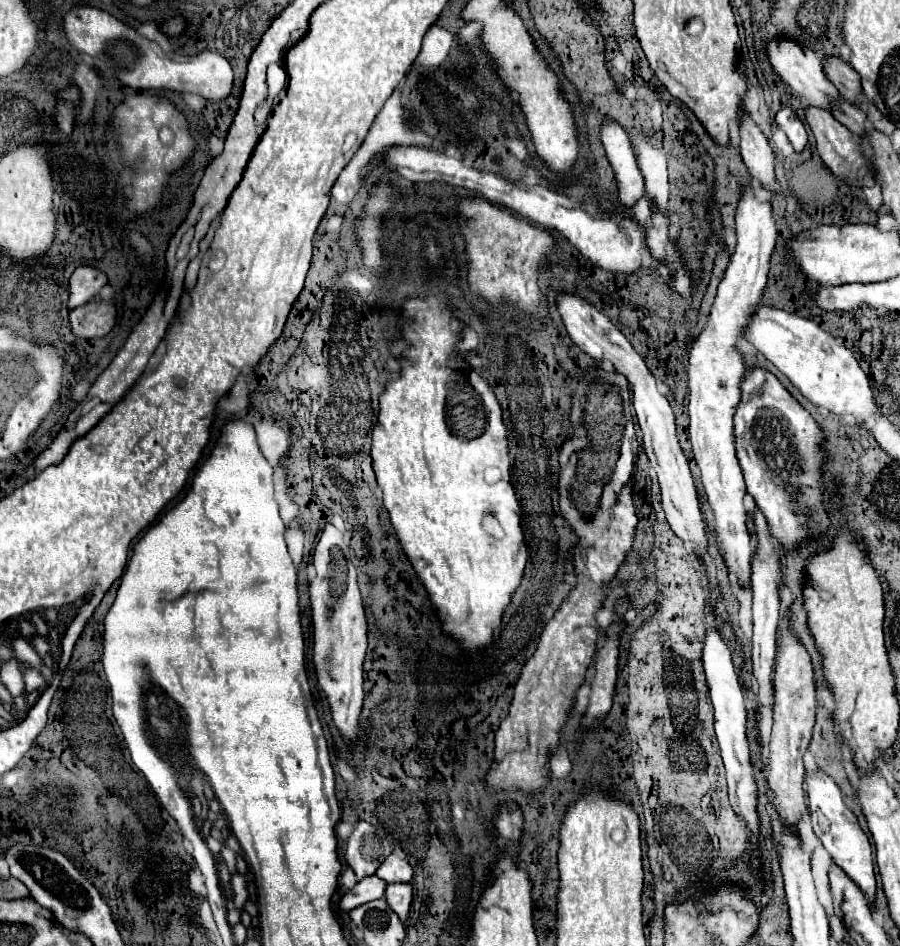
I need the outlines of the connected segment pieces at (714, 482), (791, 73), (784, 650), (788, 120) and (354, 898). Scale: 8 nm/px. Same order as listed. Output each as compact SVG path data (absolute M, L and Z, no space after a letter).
M749 179L749 183L743 189L735 217L737 247L735 253L731 255L731 263L725 271L725 277L719 283L719 291L709 315L709 325L695 339L689 353L689 385L691 385L689 435L693 443L693 453L701 469L701 479L709 505L715 513L715 529L725 547L727 571L733 573L739 579L739 585L743 585L745 589L749 589L749 577L751 577L749 559L753 555L753 543L745 525L747 509L743 505L743 497L747 489L739 467L739 459L735 455L735 431L733 431L733 415L741 401L739 383L743 381L747 371L737 343L739 339L743 339L743 333L751 323L751 317L761 305L761 297L767 287L769 261L777 243L777 227L775 227L771 203L767 199L759 201L755 197L757 189L761 189L761 183L757 179Z
M791 39L769 41L767 53L769 53L769 61L771 61L775 73L781 75L781 79L785 83L789 83L793 91L797 91L803 99L807 99L811 103L811 107L831 109L833 101L841 99L839 91L835 89L835 85L827 79L827 75L823 71L823 57L819 57L817 53L805 53L803 47Z
M789 607L785 609L785 617L781 623L781 639L777 651L777 667L775 667L775 705L773 705L773 733L769 743L769 789L773 791L773 803L781 823L799 835L799 821L803 811L807 809L805 801L805 767L803 755L811 741L811 729L815 725L815 679L813 679L813 663L803 647L803 643L793 635L789 627Z
M783 107L777 115L775 115L777 125L787 133L791 145L795 147L795 151L803 151L803 147L807 145L807 129L805 123L793 113L791 107Z
M371 875L367 879L359 881L351 891L347 891L343 895L343 899L339 901L339 907L341 907L341 911L351 911L363 903L383 897L383 891L385 891L385 883L379 877Z

